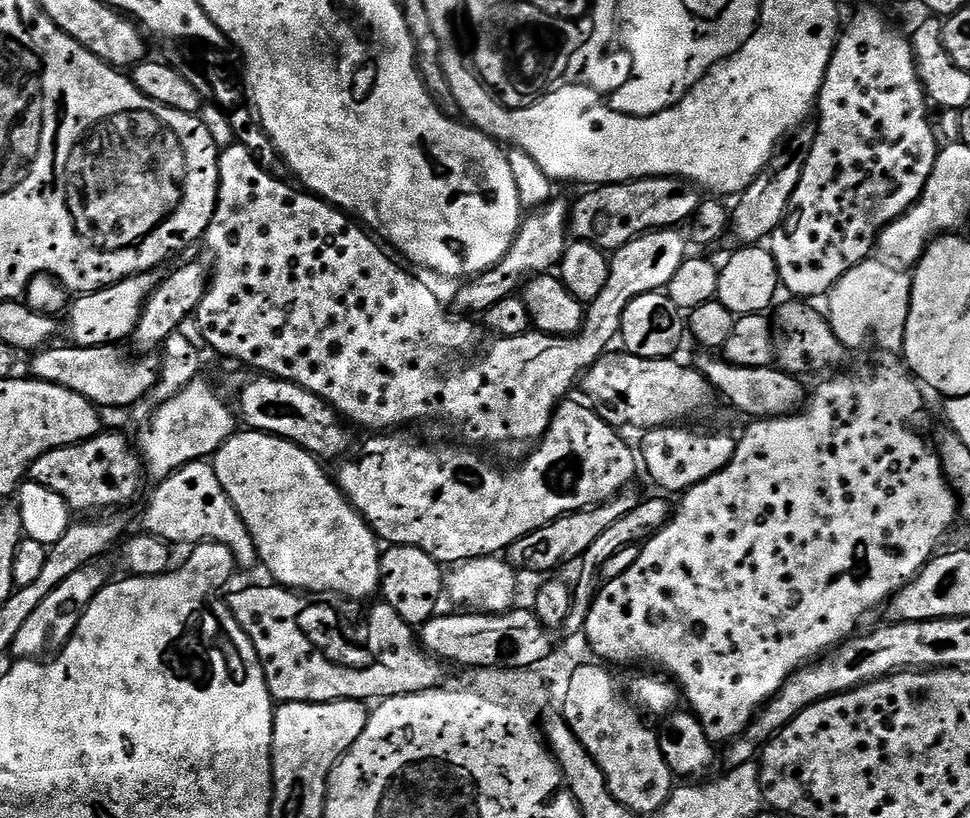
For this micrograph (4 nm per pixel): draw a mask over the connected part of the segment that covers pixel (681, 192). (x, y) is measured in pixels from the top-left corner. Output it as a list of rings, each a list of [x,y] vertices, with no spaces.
[[[659,176],[653,180],[631,180],[625,184],[602,184],[593,187],[585,196],[580,196],[570,208],[570,232],[576,240],[586,240],[596,248],[603,248],[605,253],[611,254],[616,249],[626,246],[634,238],[647,232],[654,232],[657,228],[674,228],[691,221],[695,216],[702,199],[701,189],[686,180],[679,180],[677,176]]]

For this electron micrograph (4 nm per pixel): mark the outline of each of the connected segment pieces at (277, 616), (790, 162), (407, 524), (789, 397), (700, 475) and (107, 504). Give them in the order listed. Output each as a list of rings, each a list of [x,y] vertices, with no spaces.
[[[271,587],[244,588],[241,592],[232,592],[226,596],[226,603],[238,626],[242,626],[242,630],[250,638],[262,662],[266,686],[273,701],[286,704],[321,704],[335,700],[379,702],[395,696],[439,688],[445,683],[445,665],[432,653],[424,651],[413,625],[407,624],[398,614],[398,610],[394,610],[394,606],[383,602],[373,603],[372,613],[368,616],[368,629],[356,629],[348,624],[340,624],[339,618],[332,616],[331,610],[320,604],[308,608],[304,601],[307,599],[293,589]]]
[[[815,123],[801,124],[791,133],[790,139],[777,151],[772,161],[758,174],[756,181],[745,192],[740,193],[735,201],[736,209],[733,207],[730,212],[730,236],[737,240],[737,245],[756,246],[767,241],[772,231],[784,221],[784,215],[791,205],[790,198],[794,190],[798,190],[798,182],[802,178],[802,170],[806,166],[806,158],[815,137]]]
[[[573,398],[565,399],[556,408],[556,413],[552,415],[550,426],[546,430],[546,434],[539,442],[531,449],[532,453],[524,460],[524,465],[521,468],[516,468],[513,472],[499,472],[492,464],[487,464],[482,457],[479,456],[479,451],[473,450],[468,446],[459,446],[460,448],[431,448],[428,444],[419,444],[416,440],[407,440],[403,435],[403,431],[396,430],[391,434],[372,434],[368,441],[360,448],[360,453],[357,454],[356,460],[348,460],[344,458],[339,461],[340,473],[335,473],[334,479],[340,486],[340,491],[359,512],[365,522],[370,525],[373,532],[385,545],[395,546],[410,546],[411,548],[420,548],[426,554],[430,554],[430,558],[434,558],[442,566],[459,566],[466,560],[476,560],[480,556],[495,556],[503,553],[505,550],[512,547],[512,543],[516,540],[521,540],[526,534],[537,532],[539,528],[546,527],[551,520],[557,520],[559,516],[569,512],[583,512],[589,506],[604,504],[608,500],[613,500],[617,492],[621,492],[623,488],[629,487],[633,483],[632,479],[636,476],[636,468],[638,472],[638,456],[622,437],[619,436],[617,429],[606,423],[587,403],[572,400]]]
[[[710,352],[700,355],[694,361],[696,370],[711,382],[721,401],[729,400],[747,418],[771,420],[773,416],[790,416],[806,403],[805,381],[782,371],[779,366],[738,366]]]
[[[669,426],[666,428],[650,428],[643,433],[644,445],[638,448],[642,457],[642,468],[660,488],[668,492],[683,494],[698,482],[710,478],[730,462],[736,449],[737,437],[727,436],[724,432],[712,432],[709,436],[699,436],[691,432],[688,426]]]
[[[104,430],[81,444],[42,454],[28,468],[27,479],[54,490],[54,494],[62,494],[73,513],[100,514],[103,508],[120,508],[130,503],[139,494],[140,483],[146,480],[146,469],[133,441],[131,444],[120,432]]]

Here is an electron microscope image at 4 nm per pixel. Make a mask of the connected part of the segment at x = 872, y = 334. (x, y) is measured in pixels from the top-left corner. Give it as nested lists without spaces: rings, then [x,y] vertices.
[[[880,258],[863,260],[835,284],[826,297],[826,315],[836,337],[852,350],[872,339],[884,352],[903,353],[906,318],[910,310],[912,277]]]

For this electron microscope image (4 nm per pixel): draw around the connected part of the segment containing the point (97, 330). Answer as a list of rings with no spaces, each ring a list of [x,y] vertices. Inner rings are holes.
[[[156,270],[139,272],[137,276],[128,276],[108,288],[77,295],[66,312],[66,336],[68,332],[69,338],[72,339],[69,341],[77,348],[89,348],[103,344],[119,345],[127,336],[128,339],[135,337],[144,304],[154,289],[160,285],[161,279],[161,273]]]

